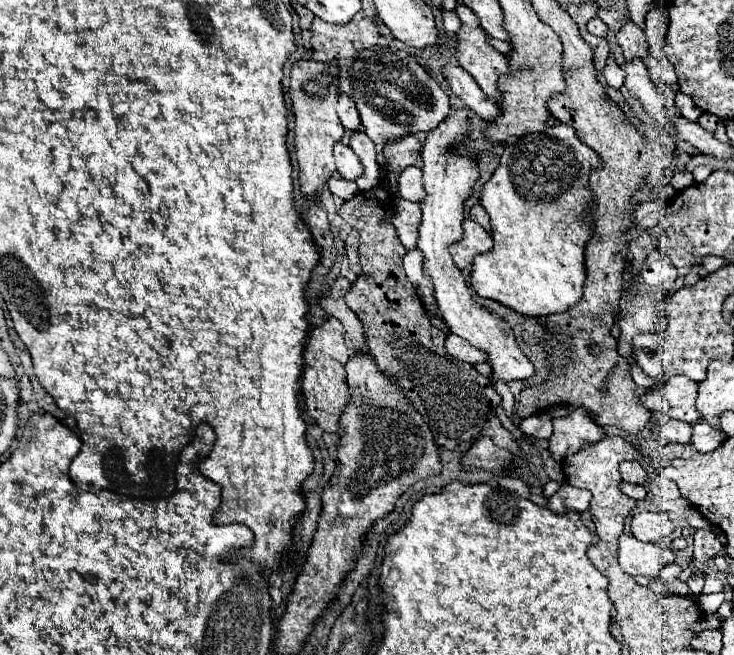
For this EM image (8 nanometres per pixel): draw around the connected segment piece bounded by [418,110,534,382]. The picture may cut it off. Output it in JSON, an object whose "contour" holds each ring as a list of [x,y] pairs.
{"contour":[[[456,110],[456,112],[450,112],[448,118],[438,128],[428,132],[428,138],[422,146],[422,160],[424,160],[422,172],[424,172],[426,196],[420,202],[422,224],[420,224],[418,248],[424,254],[424,272],[432,280],[440,314],[446,320],[446,324],[450,326],[450,330],[454,334],[466,338],[476,348],[488,352],[492,372],[496,378],[500,378],[504,382],[524,380],[534,374],[534,366],[518,348],[514,330],[502,316],[494,314],[492,310],[484,308],[482,304],[478,304],[472,298],[472,294],[462,278],[462,272],[456,268],[456,264],[452,262],[450,252],[448,252],[450,244],[454,244],[456,240],[462,238],[462,220],[464,220],[462,206],[464,206],[464,200],[470,196],[472,186],[478,178],[478,168],[470,156],[458,158],[458,156],[446,154],[446,148],[452,142],[462,140],[462,136],[466,132],[468,132],[468,116],[462,110]]]}

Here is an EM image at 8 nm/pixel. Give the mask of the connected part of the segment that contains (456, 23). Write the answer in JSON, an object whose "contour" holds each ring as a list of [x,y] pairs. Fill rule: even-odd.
{"contour":[[[454,11],[443,12],[443,25],[447,32],[455,34],[461,26],[459,18]]]}

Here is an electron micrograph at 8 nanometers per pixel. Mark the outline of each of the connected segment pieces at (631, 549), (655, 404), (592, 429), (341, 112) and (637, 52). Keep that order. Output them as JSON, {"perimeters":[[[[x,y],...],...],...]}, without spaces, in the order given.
{"perimeters":[[[[622,534],[618,544],[618,562],[624,572],[632,576],[646,576],[650,578],[650,587],[657,594],[669,596],[673,593],[660,593],[663,586],[660,583],[660,570],[666,564],[672,564],[676,554],[670,548],[662,548],[658,544],[640,542],[632,534]]],[[[672,376],[656,388],[650,388],[640,396],[640,404],[648,410],[658,410],[670,418],[696,424],[694,398],[698,392],[698,383],[686,376]]],[[[578,408],[568,416],[554,418],[554,434],[548,440],[548,450],[556,462],[562,462],[566,456],[580,452],[584,444],[596,444],[604,434],[604,428]]],[[[344,92],[338,94],[338,116],[340,116],[340,122],[344,124],[346,132],[354,132],[360,128],[360,116],[356,112],[356,106],[354,106],[354,100],[350,96],[346,96]]],[[[630,18],[620,20],[620,28],[616,30],[618,46],[622,48],[622,54],[626,60],[632,58],[644,58],[648,54],[648,40],[640,26],[636,26]]]]}

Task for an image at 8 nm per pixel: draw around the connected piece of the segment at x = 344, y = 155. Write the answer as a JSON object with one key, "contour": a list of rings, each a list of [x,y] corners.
{"contour":[[[336,142],[334,144],[334,158],[336,158],[336,168],[342,178],[356,180],[362,174],[362,164],[348,144]]]}

